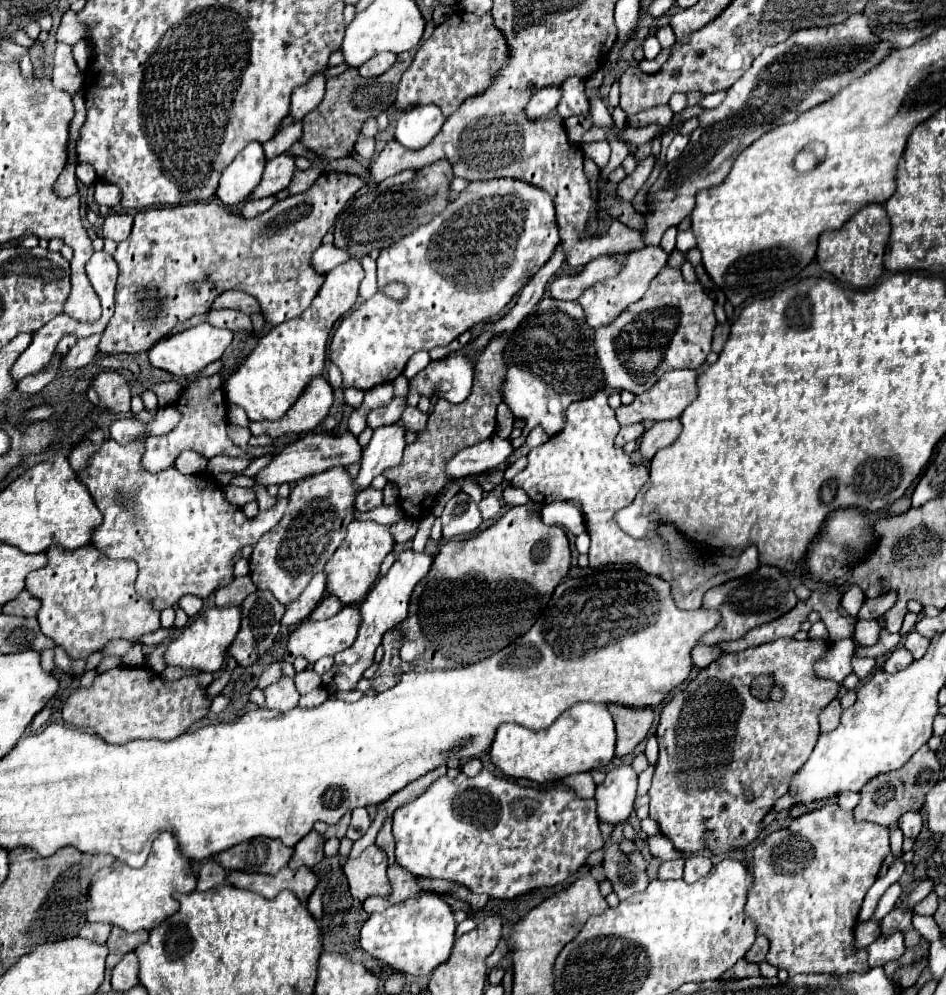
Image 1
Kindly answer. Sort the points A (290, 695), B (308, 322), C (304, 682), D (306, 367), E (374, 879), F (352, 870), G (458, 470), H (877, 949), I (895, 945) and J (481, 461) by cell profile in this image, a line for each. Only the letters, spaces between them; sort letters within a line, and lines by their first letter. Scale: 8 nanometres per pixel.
A
B D
C
E F
G J
H I

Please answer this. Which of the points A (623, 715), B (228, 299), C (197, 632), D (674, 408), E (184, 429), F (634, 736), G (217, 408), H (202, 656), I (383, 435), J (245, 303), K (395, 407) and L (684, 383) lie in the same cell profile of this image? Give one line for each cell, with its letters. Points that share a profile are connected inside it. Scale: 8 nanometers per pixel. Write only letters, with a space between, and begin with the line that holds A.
A F
B J
C H
D L
E G
I
K

